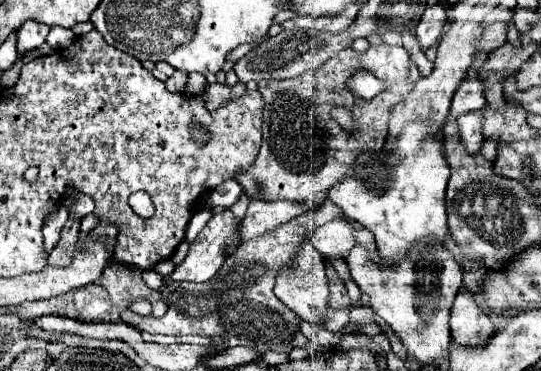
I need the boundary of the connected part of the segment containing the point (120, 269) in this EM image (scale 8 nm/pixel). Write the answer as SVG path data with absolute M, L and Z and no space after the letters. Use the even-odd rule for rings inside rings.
M113 262L105 268L101 280L101 286L105 286L105 290L111 296L111 320L117 320L117 314L121 310L125 310L129 306L129 302L137 302L141 298L149 300L151 304L159 304L161 302L161 294L157 290L151 290L143 278L141 272L133 266L121 264L121 262Z

